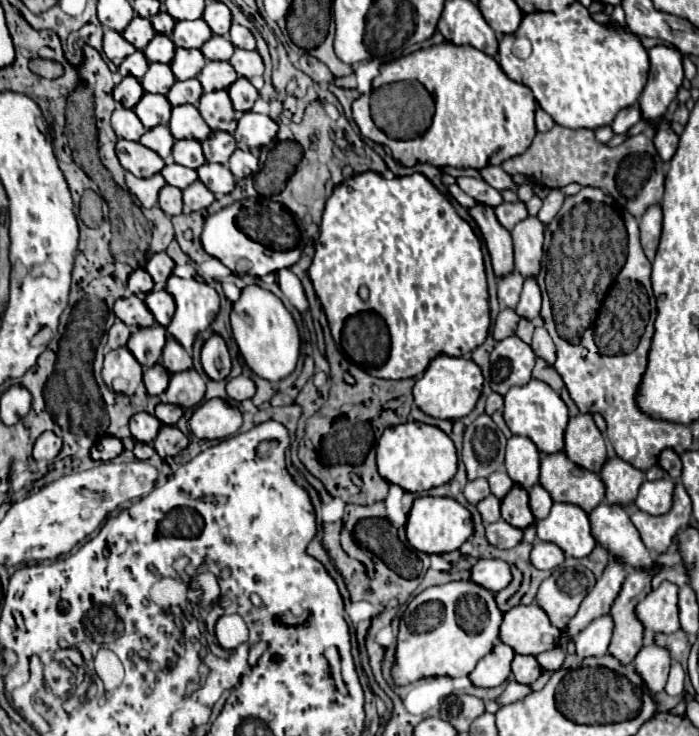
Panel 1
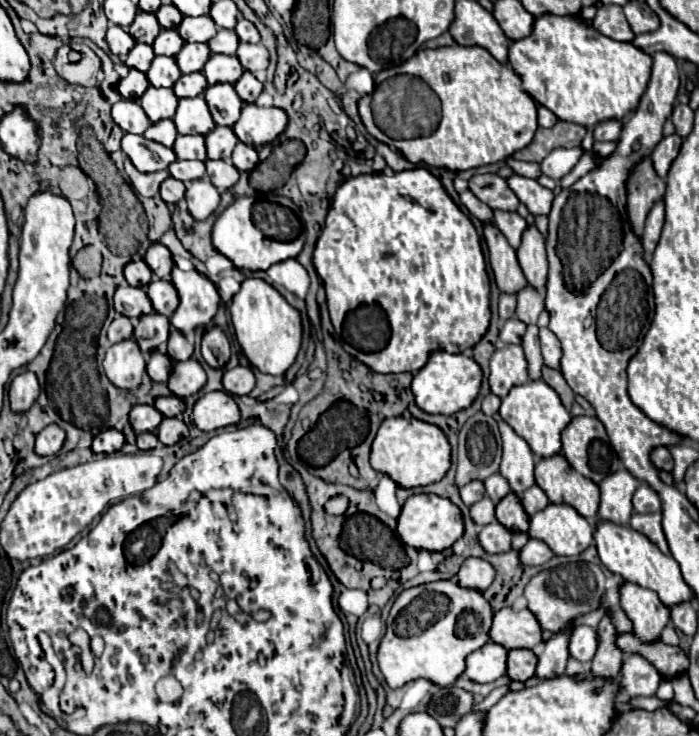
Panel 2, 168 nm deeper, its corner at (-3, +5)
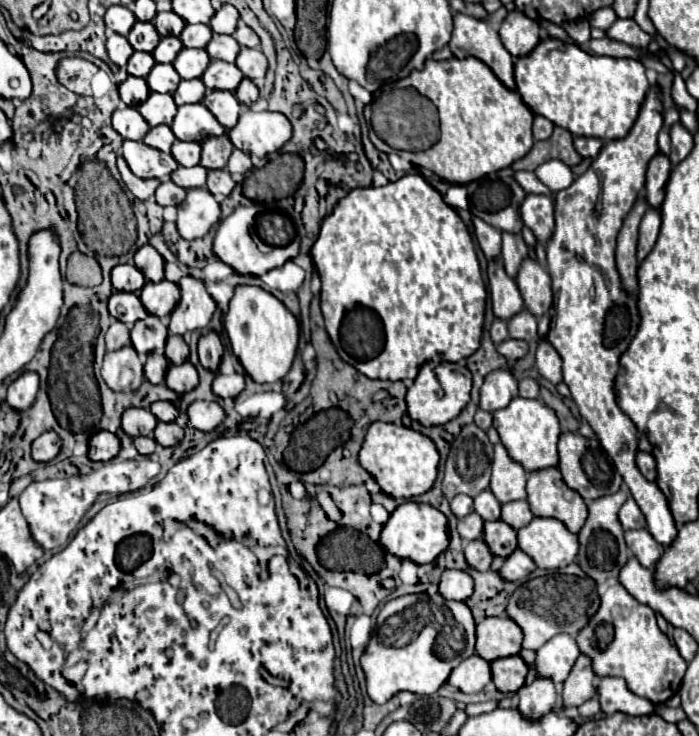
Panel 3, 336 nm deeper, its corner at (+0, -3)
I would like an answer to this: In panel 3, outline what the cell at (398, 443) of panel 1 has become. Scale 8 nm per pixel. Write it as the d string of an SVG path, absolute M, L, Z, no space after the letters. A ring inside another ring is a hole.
M373 422L359 452L361 466L377 480L381 490L393 498L413 498L431 490L437 480L439 452L431 438L397 424Z

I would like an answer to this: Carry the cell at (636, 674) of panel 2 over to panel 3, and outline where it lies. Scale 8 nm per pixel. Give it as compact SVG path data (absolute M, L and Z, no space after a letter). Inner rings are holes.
M611 676L601 678L601 682L597 682L597 692L599 692L601 710L607 716L615 714L617 710L631 716L643 716L653 712L653 704L647 702L647 698L639 698L637 694L631 694L623 678L611 678Z

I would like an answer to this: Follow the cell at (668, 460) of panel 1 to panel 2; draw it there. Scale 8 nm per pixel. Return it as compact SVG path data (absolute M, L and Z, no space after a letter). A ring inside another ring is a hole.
M658 446L658 448L654 448L654 450L650 452L650 460L652 460L652 464L654 464L658 470L666 470L666 472L670 472L672 466L674 466L672 454L670 454L670 450L668 450L666 446Z

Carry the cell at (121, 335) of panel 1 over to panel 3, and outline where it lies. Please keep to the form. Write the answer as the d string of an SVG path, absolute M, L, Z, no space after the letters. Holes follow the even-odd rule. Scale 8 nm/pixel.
M113 322L107 330L107 336L105 336L105 342L107 342L107 350L119 350L123 346L127 346L131 340L129 340L129 328L123 324L123 322Z

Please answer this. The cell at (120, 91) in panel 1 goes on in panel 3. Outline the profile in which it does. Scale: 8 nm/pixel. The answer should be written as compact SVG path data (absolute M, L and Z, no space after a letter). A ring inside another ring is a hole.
M129 76L123 84L119 84L119 94L121 94L121 100L127 104L127 106L139 106L141 102L147 100L149 96L149 86L145 82L145 78L135 78L135 76Z

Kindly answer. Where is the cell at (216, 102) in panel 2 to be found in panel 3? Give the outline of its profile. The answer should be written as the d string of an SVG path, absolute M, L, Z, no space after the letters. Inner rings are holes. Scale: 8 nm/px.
M209 90L203 98L203 104L209 108L209 112L217 118L217 122L225 128L231 130L237 124L239 118L239 100L235 98L233 92L221 92L221 90Z

